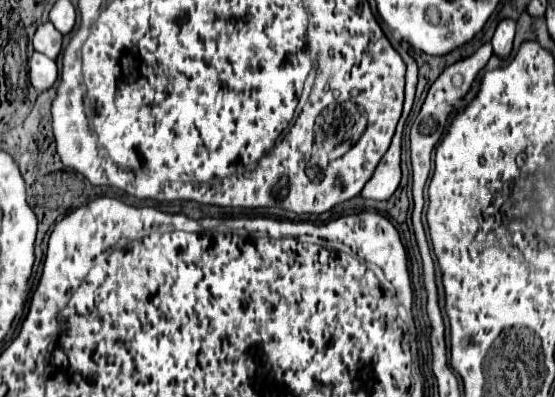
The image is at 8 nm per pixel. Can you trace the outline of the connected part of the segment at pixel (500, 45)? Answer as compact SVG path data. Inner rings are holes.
M503 19L497 29L495 29L495 35L493 35L493 51L497 57L501 59L507 59L513 51L513 37L515 37L515 21L511 19Z

